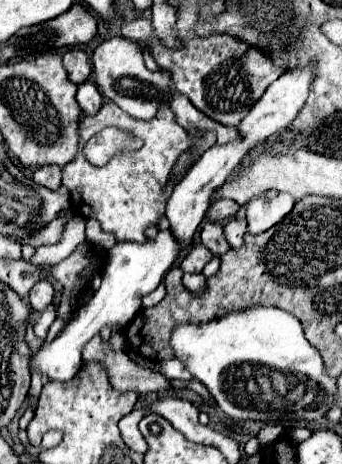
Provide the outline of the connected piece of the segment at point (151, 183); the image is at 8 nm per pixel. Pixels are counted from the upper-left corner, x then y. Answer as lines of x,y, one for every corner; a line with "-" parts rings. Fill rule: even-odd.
105,101
97,115
81,117
79,135
81,139
79,139
77,159
73,159
73,163
65,165
63,169
63,185
71,191
73,197
81,199
81,203
91,207
91,211
79,211
79,215
97,219
103,231
115,235
117,243
123,241
145,243
147,227
159,225
161,217
165,215
165,201
171,195
173,185
179,181
171,177
171,171
179,155
193,143
189,133
181,125
177,125
177,119
167,105
151,121
139,121
127,115
125,111
121,111
115,103
-
109,125
127,129
135,137
141,137
143,147
135,153
113,157
105,167
95,167
83,157
83,145
91,139
91,135
99,133

